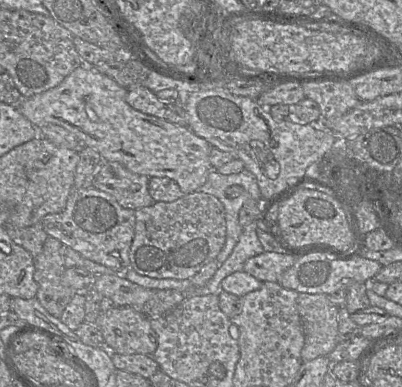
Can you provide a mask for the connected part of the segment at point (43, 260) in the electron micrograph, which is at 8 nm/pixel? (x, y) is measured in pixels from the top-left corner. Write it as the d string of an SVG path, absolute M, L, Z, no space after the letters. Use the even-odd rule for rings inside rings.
M47 237L41 253L34 258L34 280L38 284L36 299L54 317L60 318L76 291L62 284L66 267L61 255L63 244Z

